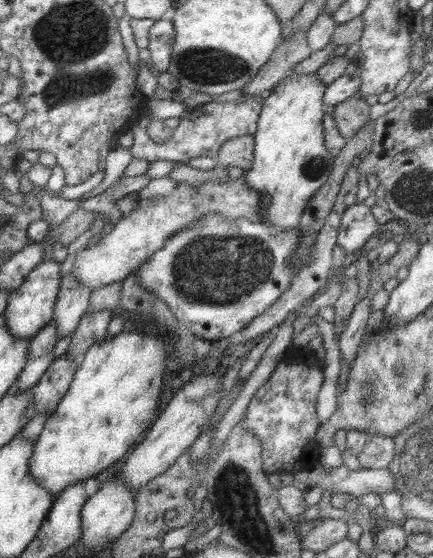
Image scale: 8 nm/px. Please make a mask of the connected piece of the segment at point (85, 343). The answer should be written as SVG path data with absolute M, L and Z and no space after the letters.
M110 309L92 311L92 313L86 311L85 315L79 319L74 335L70 338L65 350L65 353L74 359L76 368L80 365L88 347L105 339L107 326L114 312Z

